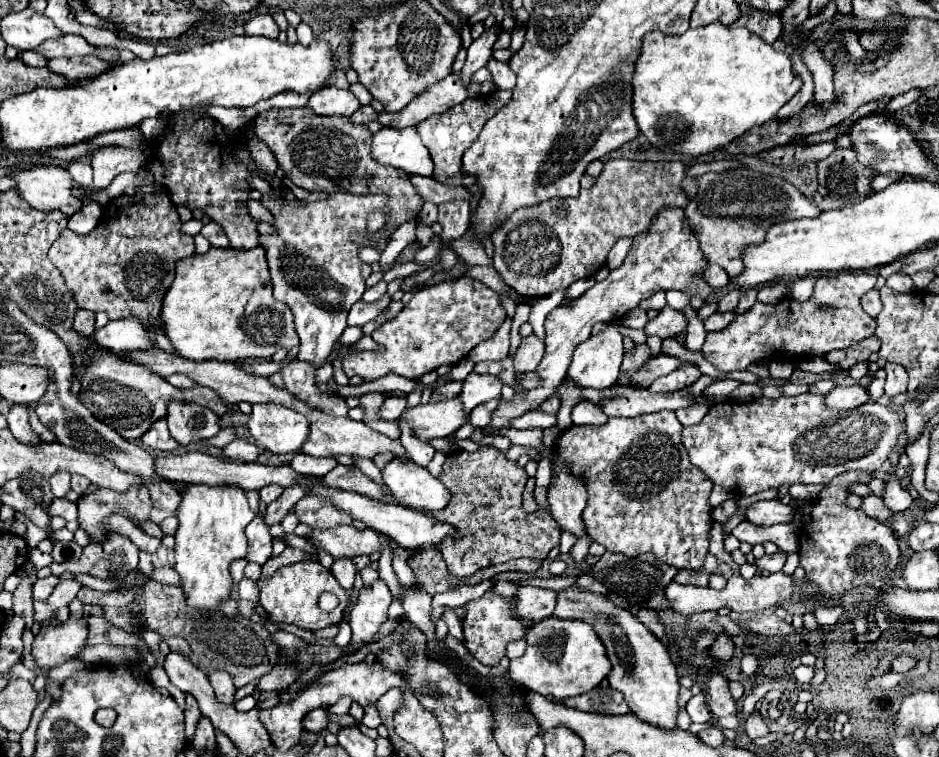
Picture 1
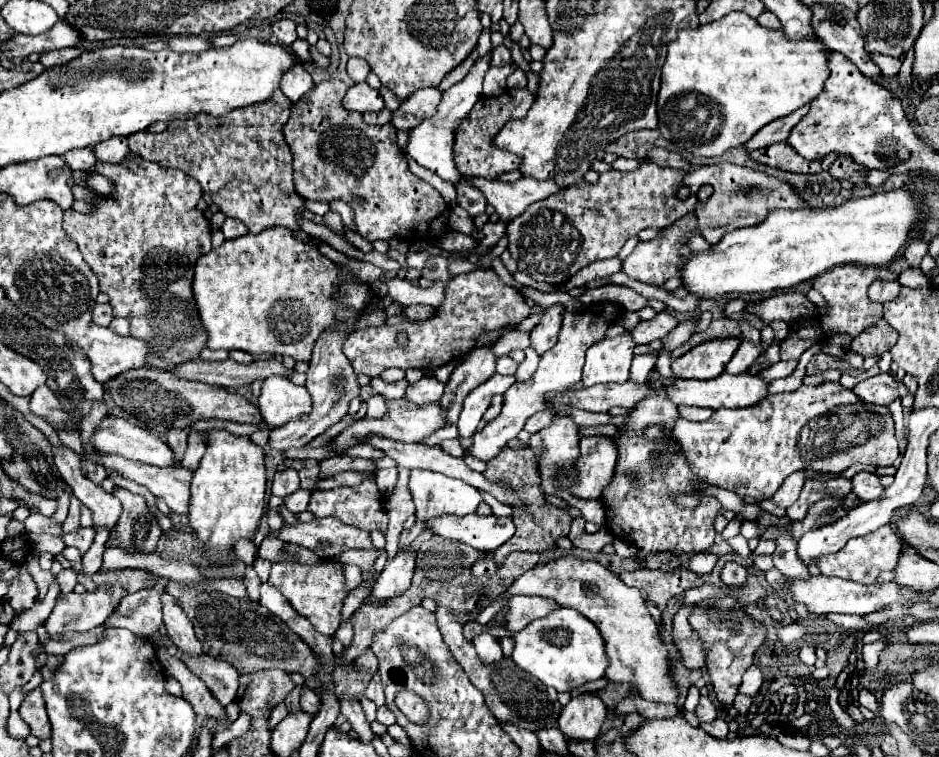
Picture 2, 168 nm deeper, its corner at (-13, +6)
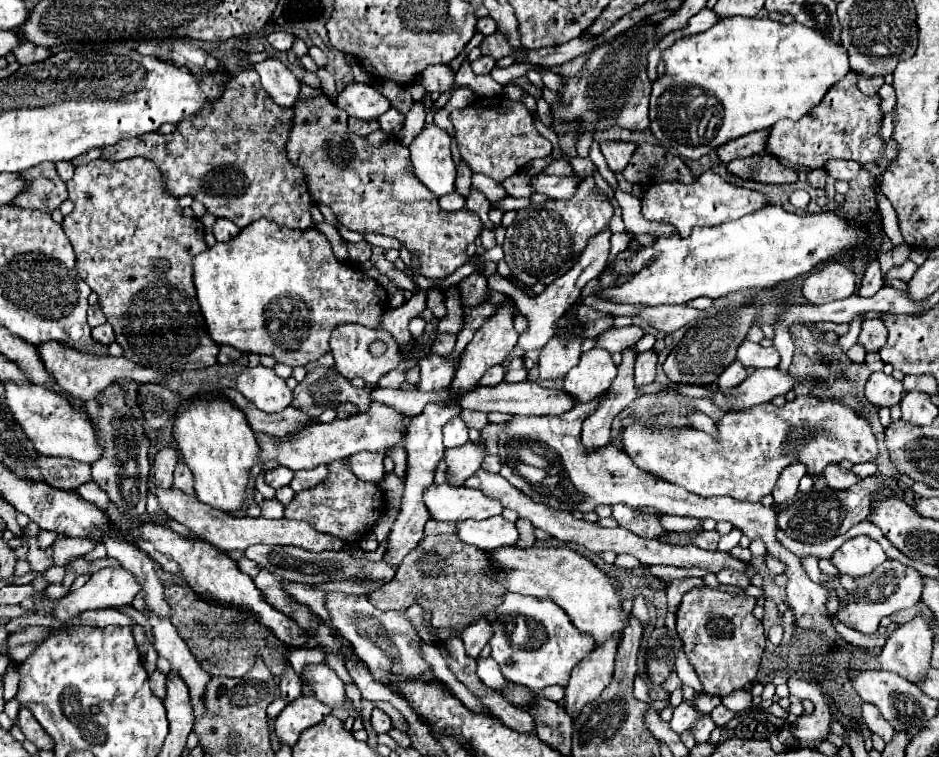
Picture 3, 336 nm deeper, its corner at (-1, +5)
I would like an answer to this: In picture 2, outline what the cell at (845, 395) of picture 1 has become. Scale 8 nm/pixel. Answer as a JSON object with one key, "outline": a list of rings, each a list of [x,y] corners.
{"outline":[[[881,373],[857,383],[853,393],[865,403],[889,405],[893,399],[897,399],[897,381],[891,373]]]}

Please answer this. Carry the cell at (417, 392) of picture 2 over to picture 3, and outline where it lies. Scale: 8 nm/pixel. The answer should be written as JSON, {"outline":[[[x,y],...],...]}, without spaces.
{"outline":[[[429,354],[427,358],[419,360],[419,368],[421,368],[419,390],[429,392],[429,390],[449,388],[449,382],[453,380],[453,372],[457,370],[459,360],[461,360],[461,354],[459,356]]]}

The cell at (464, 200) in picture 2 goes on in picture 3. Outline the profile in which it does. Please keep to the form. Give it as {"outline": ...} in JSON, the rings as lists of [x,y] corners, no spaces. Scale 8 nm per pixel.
{"outline":[[[461,160],[459,162],[459,166],[457,166],[457,192],[461,194],[461,196],[467,196],[469,194],[469,188],[471,188],[471,168]]]}

